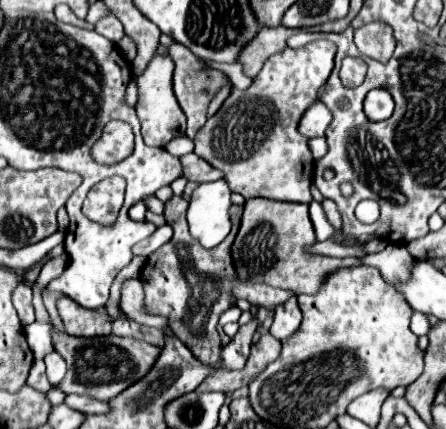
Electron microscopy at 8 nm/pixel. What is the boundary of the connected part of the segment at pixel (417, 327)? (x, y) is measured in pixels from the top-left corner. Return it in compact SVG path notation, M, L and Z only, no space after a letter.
M414 312L412 322L410 322L410 330L412 330L416 336L424 336L424 334L428 334L428 328L430 328L430 324L428 324L426 316L420 314L420 312Z

